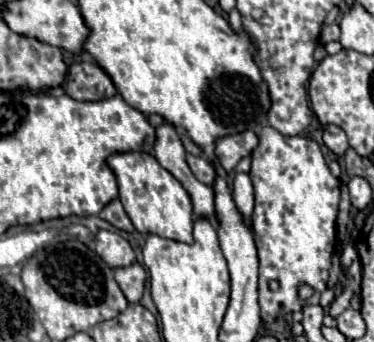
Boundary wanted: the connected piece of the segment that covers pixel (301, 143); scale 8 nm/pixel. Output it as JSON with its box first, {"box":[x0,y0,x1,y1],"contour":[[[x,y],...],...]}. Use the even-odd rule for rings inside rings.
{"box":[250,126,340,320],"contour":[[[264,126],[258,132],[258,148],[252,152],[252,170],[250,178],[254,184],[256,206],[252,214],[252,230],[260,258],[260,308],[262,318],[274,320],[276,316],[298,312],[304,304],[318,304],[320,294],[328,282],[328,270],[334,254],[336,244],[336,218],[338,218],[338,204],[340,204],[340,178],[336,178],[324,162],[320,146],[302,136],[282,136],[272,126]],[[278,280],[278,292],[270,290],[270,282]],[[300,286],[310,286],[314,294],[308,300],[300,300],[298,290]]]}

